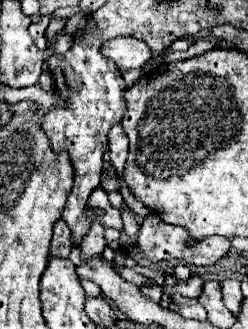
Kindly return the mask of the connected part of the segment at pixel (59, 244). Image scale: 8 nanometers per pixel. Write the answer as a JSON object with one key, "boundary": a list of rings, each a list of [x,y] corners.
{"boundary":[[[60,218],[60,220],[54,224],[54,236],[52,236],[52,242],[50,242],[50,254],[68,258],[70,248],[72,248],[72,242],[70,242],[70,228],[68,228],[66,222]]]}

